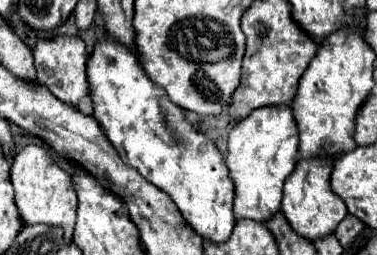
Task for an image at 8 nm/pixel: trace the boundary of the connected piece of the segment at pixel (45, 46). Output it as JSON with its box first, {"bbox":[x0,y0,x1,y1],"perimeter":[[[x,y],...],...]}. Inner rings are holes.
{"bbox":[35,35,89,105],"perimeter":[[[57,35],[53,39],[39,39],[35,49],[35,69],[37,69],[37,81],[45,85],[59,101],[67,105],[77,105],[81,97],[89,93],[87,85],[87,51],[81,37],[69,37],[69,35]]]}

